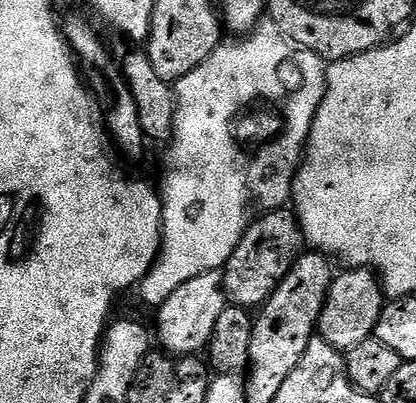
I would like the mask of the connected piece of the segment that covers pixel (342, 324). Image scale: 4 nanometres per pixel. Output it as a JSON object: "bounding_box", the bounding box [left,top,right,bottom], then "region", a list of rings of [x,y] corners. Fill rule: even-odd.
{"bounding_box":[317,268,387,354],"region":[[[367,268],[341,271],[333,277],[333,285],[317,323],[317,332],[320,339],[344,354],[351,350],[351,346],[359,346],[359,342],[370,339],[376,333],[379,314],[385,309],[387,297],[376,272]]]}

